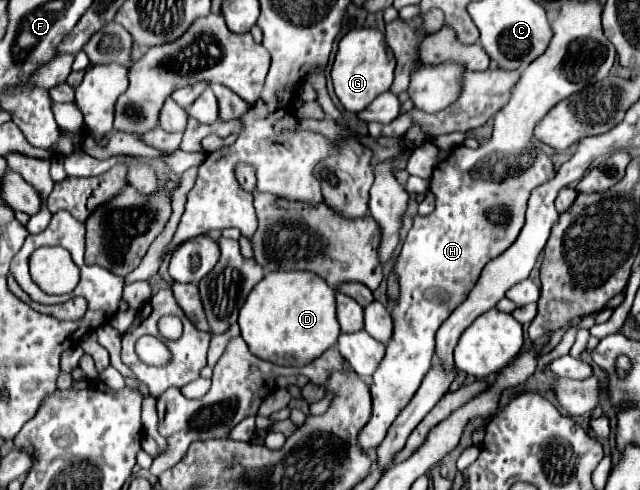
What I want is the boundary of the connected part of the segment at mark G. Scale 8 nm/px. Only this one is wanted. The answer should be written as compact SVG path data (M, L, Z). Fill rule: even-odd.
M373 27L351 29L339 41L339 49L337 49L337 55L335 55L335 61L331 67L335 95L339 97L341 105L347 111L359 113L377 95L389 91L389 87L393 83L393 71L395 71L395 59L393 59L393 53L389 51L389 45L385 43L385 35Z

